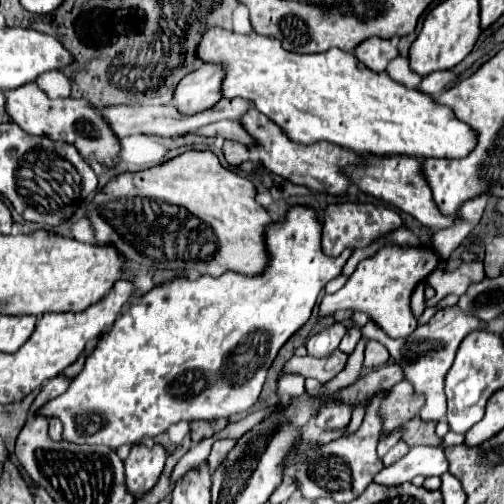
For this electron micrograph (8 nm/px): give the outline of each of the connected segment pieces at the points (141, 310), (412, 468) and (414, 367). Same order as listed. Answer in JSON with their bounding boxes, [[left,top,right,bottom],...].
[[40,206,352,450],[374,432,464,486],[362,306,484,420]]

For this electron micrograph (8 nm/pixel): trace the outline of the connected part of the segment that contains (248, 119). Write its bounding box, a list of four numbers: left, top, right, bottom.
[242,108,360,194]

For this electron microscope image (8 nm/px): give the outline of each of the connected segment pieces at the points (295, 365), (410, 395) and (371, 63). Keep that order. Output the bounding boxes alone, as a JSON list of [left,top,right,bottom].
[[280,356,334,382],[382,380,422,432],[354,38,398,72]]

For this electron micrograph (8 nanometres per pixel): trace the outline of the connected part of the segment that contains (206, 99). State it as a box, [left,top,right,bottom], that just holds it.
[174,64,222,114]

